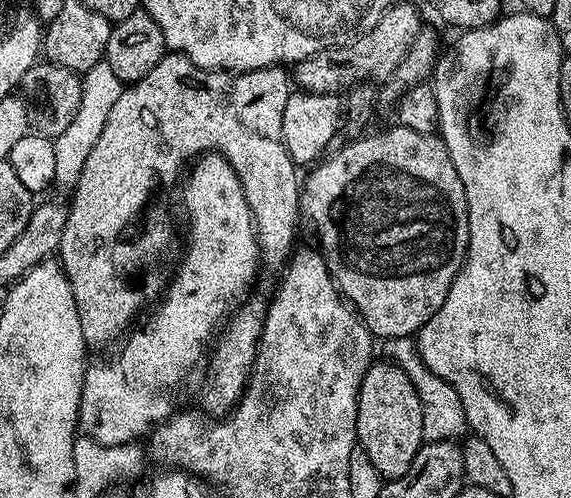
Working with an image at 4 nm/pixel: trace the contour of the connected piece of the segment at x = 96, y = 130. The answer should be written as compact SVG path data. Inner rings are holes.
M103 59L95 63L82 76L81 98L79 99L79 111L75 111L75 119L71 119L71 124L67 131L56 134L53 146L55 147L55 175L56 184L72 187L76 185L79 175L83 171L83 163L87 163L87 155L91 155L91 147L99 140L99 134L103 131L103 126L107 123L107 115L111 115L111 107L119 100L119 95L123 88L123 83L115 71L111 71L109 64Z

